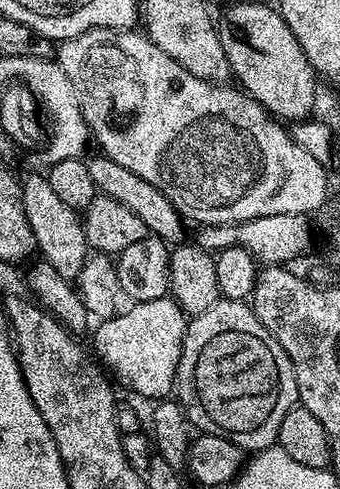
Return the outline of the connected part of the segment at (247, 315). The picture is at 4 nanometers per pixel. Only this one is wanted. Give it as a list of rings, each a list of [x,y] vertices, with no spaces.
[[[220,299],[207,313],[199,313],[188,320],[177,366],[175,395],[185,409],[186,419],[200,434],[223,437],[246,453],[274,446],[283,417],[299,403],[295,369],[287,353],[283,353],[283,345],[267,333],[248,302],[230,299]]]

